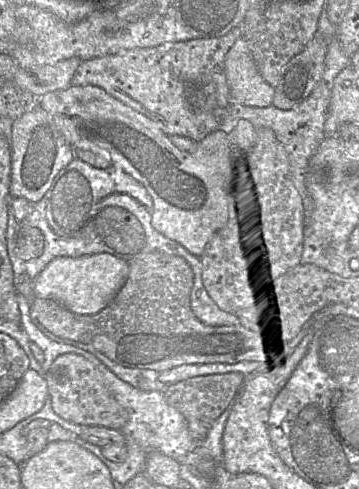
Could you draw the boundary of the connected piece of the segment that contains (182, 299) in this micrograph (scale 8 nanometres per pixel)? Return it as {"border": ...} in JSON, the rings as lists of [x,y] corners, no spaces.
{"border":[[[150,252],[128,262],[129,273],[120,290],[111,302],[96,314],[79,315],[71,312],[52,299],[33,296],[30,301],[30,317],[42,331],[48,330],[55,336],[92,345],[117,364],[154,370],[159,374],[186,364],[227,363],[242,361],[263,363],[280,356],[280,350],[268,344],[256,332],[240,325],[209,326],[200,322],[190,306],[193,273],[185,259],[163,252]]]}

